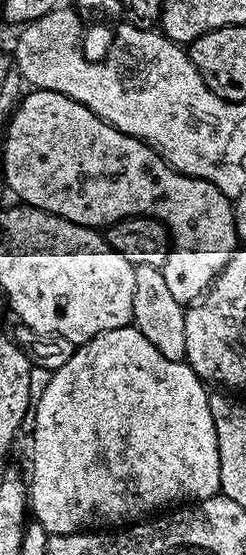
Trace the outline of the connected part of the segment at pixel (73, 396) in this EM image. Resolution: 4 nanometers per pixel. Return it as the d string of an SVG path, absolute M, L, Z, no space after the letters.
M135 324L118 327L114 331L102 331L102 335L79 346L72 357L66 359L66 363L62 363L62 367L55 369L49 377L52 378L49 379L48 386L41 393L39 390L38 400L34 405L36 422L32 425L32 481L30 477L30 513L35 521L46 527L49 535L100 531L105 527L127 527L143 522L177 503L205 501L207 497L215 497L220 493L218 439L214 419L210 415L209 390L205 382L200 380L187 361L166 359L166 355L162 355L162 351L158 351L158 347L154 347L154 343L150 343L150 339L146 339L146 335L142 335Z

